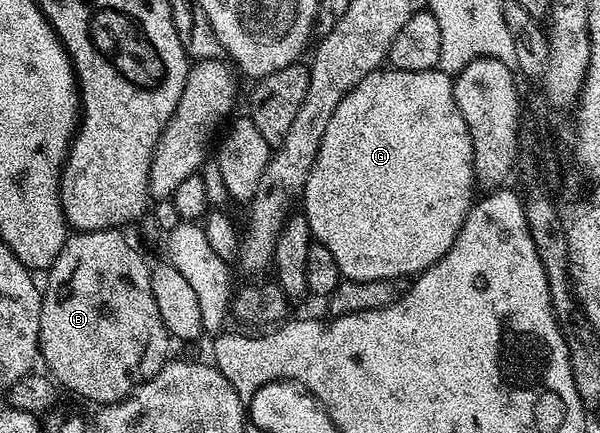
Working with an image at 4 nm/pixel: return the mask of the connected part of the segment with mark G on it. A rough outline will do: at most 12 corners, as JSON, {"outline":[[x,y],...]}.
{"outline":[[380,69],[301,196],[342,278],[418,276],[471,212],[452,76]]}

